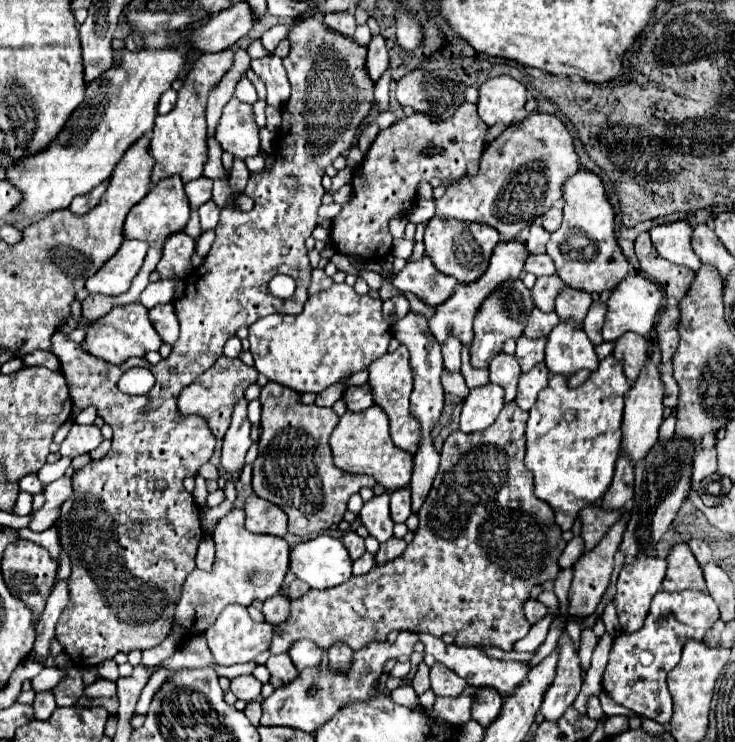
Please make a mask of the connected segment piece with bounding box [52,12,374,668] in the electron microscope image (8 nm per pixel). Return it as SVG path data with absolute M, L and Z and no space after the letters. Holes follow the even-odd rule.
M324 12L312 16L302 14L294 20L290 32L290 52L284 58L284 68L292 86L290 100L282 108L282 124L278 130L280 144L274 150L274 162L270 168L252 172L244 194L254 200L250 212L238 208L224 208L220 212L220 222L216 226L216 240L204 258L202 266L194 268L184 280L184 296L174 300L176 316L180 322L180 338L172 346L168 358L158 364L148 364L144 358L126 360L120 366L108 364L88 352L68 338L64 332L72 332L76 322L68 318L52 336L52 352L62 362L62 372L68 380L70 396L76 408L96 406L98 416L112 426L114 438L112 448L100 460L92 460L88 466L78 470L72 476L72 496L62 504L60 520L60 544L68 552L72 562L70 584L70 602L60 614L56 624L56 640L62 644L64 652L72 658L72 664L78 668L98 666L104 660L112 660L118 652L148 650L158 646L170 632L174 622L176 600L180 600L180 588L184 586L186 576L196 568L194 558L198 544L204 534L200 528L200 512L194 502L194 496L184 490L182 480L186 476L196 476L198 468L212 458L216 438L212 436L206 420L202 416L184 416L176 408L176 398L184 386L194 382L202 372L206 372L222 354L222 346L230 336L236 334L240 326L250 326L256 318L268 314L300 314L308 300L310 286L310 264L306 238L312 236L312 230L318 226L318 208L324 196L322 176L326 166L330 166L342 152L350 150L354 136L370 116L374 106L374 82L366 68L366 46L354 42L354 38L340 36L324 28ZM276 274L288 274L296 280L296 292L292 298L282 302L268 302L266 284ZM134 366L148 368L156 384L146 396L130 396L118 390L118 378Z

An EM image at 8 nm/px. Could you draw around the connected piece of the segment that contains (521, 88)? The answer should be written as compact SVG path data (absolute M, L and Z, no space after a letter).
M502 74L496 78L488 78L480 86L480 98L476 106L480 118L488 126L494 126L496 122L504 122L510 126L524 110L526 100L526 86L520 80Z

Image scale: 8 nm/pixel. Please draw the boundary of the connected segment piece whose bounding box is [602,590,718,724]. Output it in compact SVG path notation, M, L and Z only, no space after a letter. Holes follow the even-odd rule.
M658 592L652 600L644 626L636 632L622 632L614 638L602 680L604 690L614 702L630 708L632 712L660 724L668 724L672 718L672 698L666 690L666 674L678 664L686 640L702 640L716 620L718 606L706 592ZM644 654L648 654L648 662L642 660Z

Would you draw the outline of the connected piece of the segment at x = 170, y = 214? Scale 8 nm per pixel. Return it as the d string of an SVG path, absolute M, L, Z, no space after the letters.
M170 176L170 178L164 178L160 180L158 184L154 184L154 188L130 210L128 218L126 218L126 224L124 224L124 236L126 238L136 238L136 240L144 240L148 242L148 254L146 254L146 260L144 260L144 266L142 270L138 272L138 276L134 278L132 286L128 292L124 292L122 296L94 296L90 294L84 302L82 302L82 314L84 318L88 320L98 320L102 314L106 314L112 306L124 306L124 304L132 304L132 302L138 302L142 290L148 286L148 276L150 272L156 268L160 256L162 256L162 246L164 246L164 240L174 234L174 232L180 232L186 228L188 224L188 218L190 218L190 200L184 192L184 184L180 180L180 176Z

